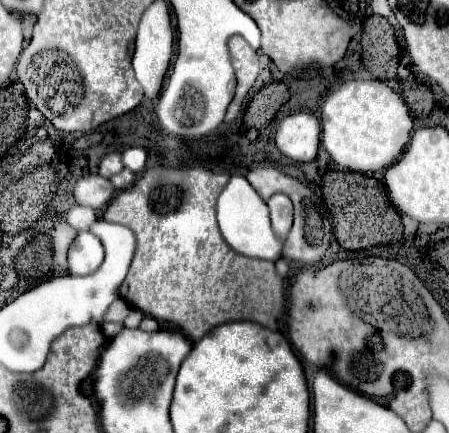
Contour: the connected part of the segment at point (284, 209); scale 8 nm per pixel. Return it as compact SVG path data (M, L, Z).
M274 194L268 200L272 228L280 240L286 240L290 228L292 228L292 202L286 194Z

